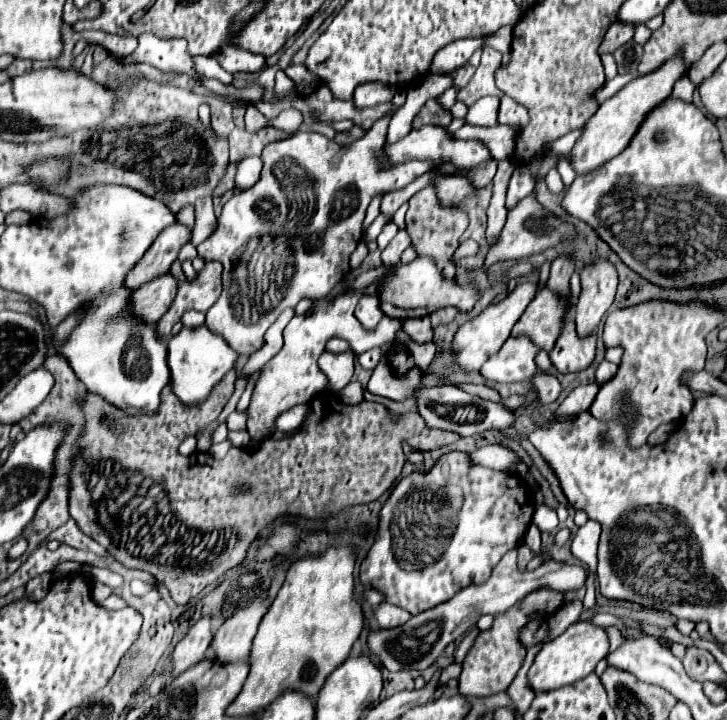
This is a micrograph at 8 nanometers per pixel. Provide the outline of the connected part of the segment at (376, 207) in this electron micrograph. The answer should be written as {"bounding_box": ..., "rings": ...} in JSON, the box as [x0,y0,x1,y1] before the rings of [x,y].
{"bounding_box":[362,194,384,239],"rings":[[[379,194],[379,195],[382,195],[382,196],[375,196],[367,208],[366,216],[363,221],[363,226],[362,226],[362,239],[364,239],[365,237],[365,231],[368,228],[368,226],[370,226],[370,224],[372,224],[372,222],[381,213],[380,204],[381,204],[384,194]]]}

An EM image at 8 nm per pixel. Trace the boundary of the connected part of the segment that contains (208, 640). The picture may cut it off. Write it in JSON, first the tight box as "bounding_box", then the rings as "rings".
{"bounding_box":[172,616,214,676],"rings":[[[210,616],[200,618],[174,648],[174,654],[172,654],[174,676],[188,670],[192,664],[198,664],[200,660],[204,660],[204,656],[212,644],[212,636],[214,636],[214,632],[210,626]]]}

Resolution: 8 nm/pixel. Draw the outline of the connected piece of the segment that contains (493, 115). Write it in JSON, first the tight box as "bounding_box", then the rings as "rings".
{"bounding_box":[464,96,500,126],"rings":[[[498,96],[480,98],[474,106],[468,108],[468,112],[464,116],[464,124],[470,124],[470,126],[496,126],[498,124],[496,122],[498,106],[500,106]]]}

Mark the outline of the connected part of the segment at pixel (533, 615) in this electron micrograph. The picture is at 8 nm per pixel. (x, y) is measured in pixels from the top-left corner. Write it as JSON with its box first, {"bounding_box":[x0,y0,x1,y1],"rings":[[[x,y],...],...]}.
{"bounding_box":[458,588,564,696],"rings":[[[540,588],[536,592],[530,592],[526,598],[516,602],[506,612],[496,614],[492,626],[478,634],[478,638],[474,640],[474,646],[468,650],[468,654],[462,662],[462,672],[458,678],[460,694],[464,694],[464,696],[490,696],[490,694],[506,690],[526,658],[526,646],[518,640],[520,628],[524,628],[532,620],[548,618],[548,612],[558,612],[562,606],[564,606],[562,592]]]}

